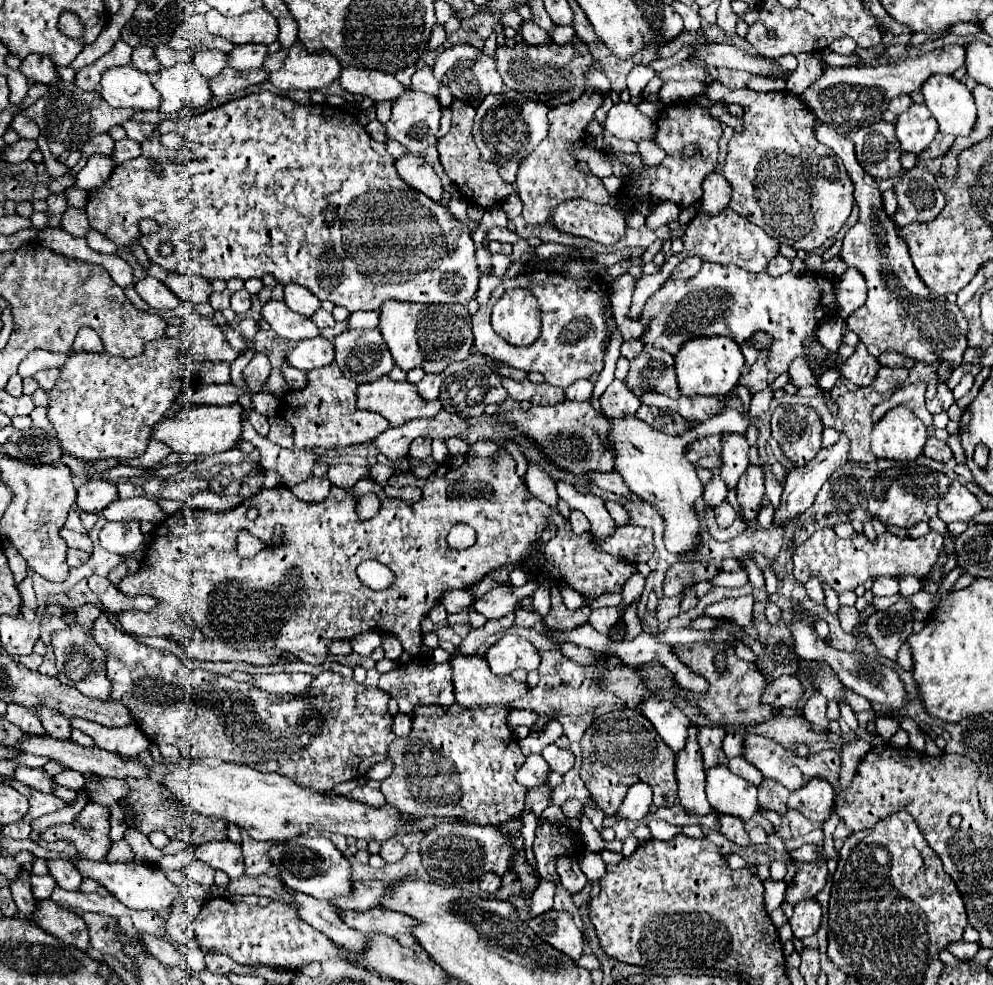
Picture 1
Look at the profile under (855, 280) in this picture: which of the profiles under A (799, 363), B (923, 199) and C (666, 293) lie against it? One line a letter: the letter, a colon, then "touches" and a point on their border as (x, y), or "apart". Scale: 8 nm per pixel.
A: apart
B: apart
C: touches (835, 295)

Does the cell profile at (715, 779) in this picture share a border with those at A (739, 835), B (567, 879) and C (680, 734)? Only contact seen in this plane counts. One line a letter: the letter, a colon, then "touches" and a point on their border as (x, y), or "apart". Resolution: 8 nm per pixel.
A: touches (732, 815)
B: apart
C: apart

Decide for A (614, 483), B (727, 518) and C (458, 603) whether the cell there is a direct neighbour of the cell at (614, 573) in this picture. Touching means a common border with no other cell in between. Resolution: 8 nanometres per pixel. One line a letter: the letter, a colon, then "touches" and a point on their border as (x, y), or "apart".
A: apart
B: apart
C: touches (454, 589)

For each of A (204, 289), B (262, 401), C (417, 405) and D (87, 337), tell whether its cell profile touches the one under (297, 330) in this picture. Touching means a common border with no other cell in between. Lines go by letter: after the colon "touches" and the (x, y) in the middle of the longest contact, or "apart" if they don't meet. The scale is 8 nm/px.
A: apart
B: apart
C: apart
D: apart

